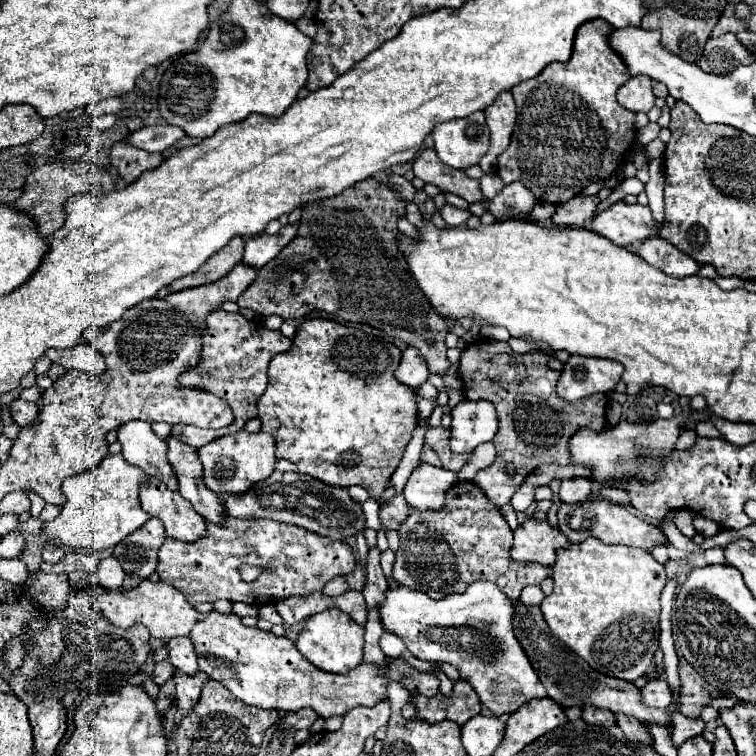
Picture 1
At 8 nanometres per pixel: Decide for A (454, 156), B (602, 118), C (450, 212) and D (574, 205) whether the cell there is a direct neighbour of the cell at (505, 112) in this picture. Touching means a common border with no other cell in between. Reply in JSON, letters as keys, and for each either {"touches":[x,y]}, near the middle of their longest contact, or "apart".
{"A":{"touches":[489,137]},"B":{"touches":[512,130]},"C":"apart","D":"apart"}

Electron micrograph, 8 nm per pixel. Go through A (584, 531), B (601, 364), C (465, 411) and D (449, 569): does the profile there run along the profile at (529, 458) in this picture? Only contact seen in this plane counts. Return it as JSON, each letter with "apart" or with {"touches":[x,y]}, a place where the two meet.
{"A":"apart","B":{"touches":[568,400]},"C":{"touches":[495,410]},"D":{"touches":[485,495]}}

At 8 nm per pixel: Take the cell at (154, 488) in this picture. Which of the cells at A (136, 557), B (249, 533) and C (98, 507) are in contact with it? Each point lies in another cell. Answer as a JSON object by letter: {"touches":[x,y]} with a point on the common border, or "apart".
{"A":{"touches":[161,522]},"B":{"touches":[191,541]},"C":{"touches":[139,499]}}

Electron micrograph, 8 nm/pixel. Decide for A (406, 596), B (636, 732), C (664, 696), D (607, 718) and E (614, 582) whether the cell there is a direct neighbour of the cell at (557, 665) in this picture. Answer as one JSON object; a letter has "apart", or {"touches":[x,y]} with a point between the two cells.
{"A":{"touches":[525,653]},"B":{"touches":[631,716]},"C":{"touches":[649,705]},"D":{"touches":[599,707]},"E":{"touches":[576,653]}}

